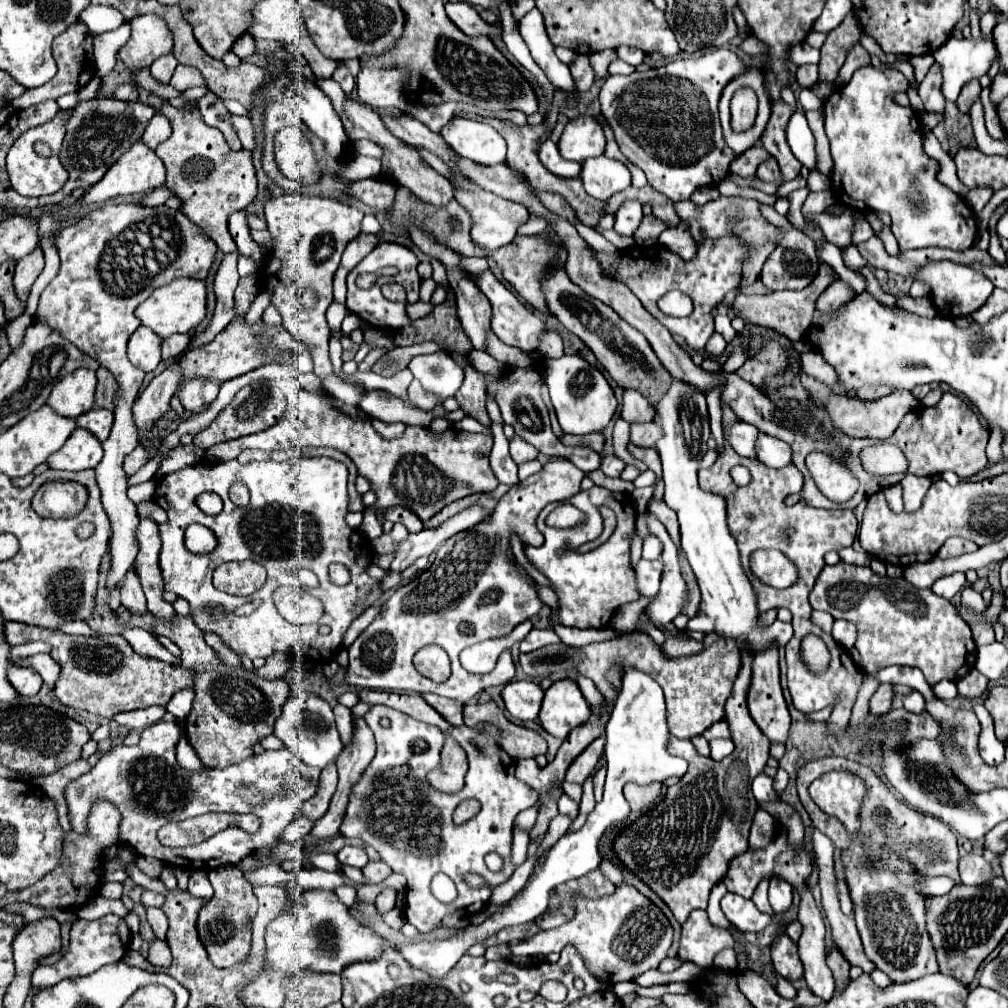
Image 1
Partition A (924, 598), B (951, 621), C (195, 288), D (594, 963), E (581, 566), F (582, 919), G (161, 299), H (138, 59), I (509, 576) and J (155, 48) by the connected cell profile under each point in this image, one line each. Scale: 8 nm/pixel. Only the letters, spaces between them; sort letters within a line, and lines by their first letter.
A B
C G
D F
E
H J
I

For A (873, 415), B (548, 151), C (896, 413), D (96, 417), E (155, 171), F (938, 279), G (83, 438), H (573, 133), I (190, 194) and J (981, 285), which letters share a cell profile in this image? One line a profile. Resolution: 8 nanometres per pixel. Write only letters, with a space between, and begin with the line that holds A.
A C
B
D
E
F J
G
H
I

